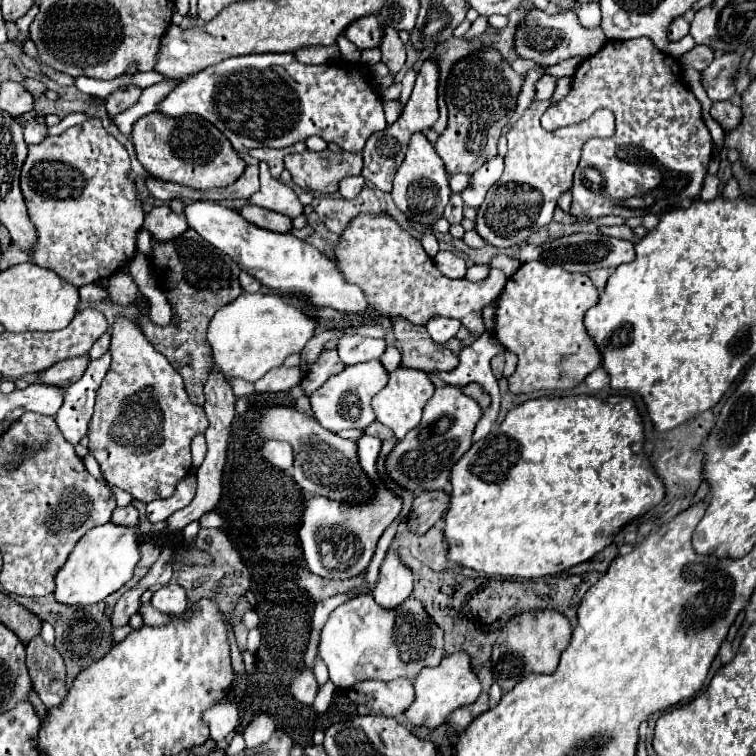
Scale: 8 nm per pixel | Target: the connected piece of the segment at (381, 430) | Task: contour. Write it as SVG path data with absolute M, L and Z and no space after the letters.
M373 421L373 423L365 429L365 433L371 435L371 437L379 437L381 441L385 441L385 439L393 439L393 433L391 433L385 425L381 425L379 421Z

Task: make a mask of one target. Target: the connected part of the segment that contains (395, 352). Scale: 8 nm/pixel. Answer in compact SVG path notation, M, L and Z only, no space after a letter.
M389 345L389 347L385 349L383 357L381 357L381 363L383 363L383 367L385 367L387 371L395 371L395 369L399 367L399 363L401 363L401 353L399 353L399 349Z

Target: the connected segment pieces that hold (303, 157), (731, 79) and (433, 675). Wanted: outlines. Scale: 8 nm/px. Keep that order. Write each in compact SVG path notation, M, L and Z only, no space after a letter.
M329 149L319 153L305 151L287 155L285 169L291 173L293 181L303 191L335 195L339 193L339 183L343 177L361 175L363 157L361 153L347 153L347 151L333 153Z
M727 53L715 59L705 71L701 71L701 81L711 101L723 101L737 93L735 73L739 71L739 61L739 53Z
M463 651L445 655L445 659L437 667L427 667L417 675L417 679L415 679L415 695L417 697L405 715L413 725L439 727L445 721L445 717L451 715L455 709L467 707L473 701L477 701L479 693L481 693L481 683L471 669L471 657Z

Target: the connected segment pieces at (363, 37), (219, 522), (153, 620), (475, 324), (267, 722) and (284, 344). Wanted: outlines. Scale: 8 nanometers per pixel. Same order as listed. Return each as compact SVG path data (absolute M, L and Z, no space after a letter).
M377 15L361 17L359 21L355 21L355 25L349 25L347 33L343 33L343 35L351 43L355 43L359 51L365 51L365 49L375 49L375 47L381 45L383 27L385 25L379 21Z
M215 511L205 513L199 520L199 523L201 527L205 528L223 528L225 526L225 521L223 521L223 518Z
M149 603L143 605L139 611L143 613L143 623L145 623L145 625L157 627L157 625L167 625L167 623L171 623L171 617L169 617L169 615L163 615L161 611L155 611Z
M361 213L357 215L333 251L333 261L339 273L347 279L347 283L357 285L363 289L367 299L365 313L337 313L331 307L315 307L307 303L301 295L287 295L289 299L299 299L307 305L307 311L313 313L311 317L323 325L325 329L349 329L359 327L365 323L375 323L377 317L387 319L407 319L415 325L427 325L433 317L449 317L457 319L463 327L475 333L483 333L483 319L481 311L487 303L497 299L501 287L505 285L507 277L499 269L491 269L491 275L485 281L471 283L467 279L449 279L435 267L433 259L425 253L419 239L411 237L407 229L403 229L391 215L387 213Z
M257 715L249 725L247 729L243 731L243 737L245 737L245 745L251 749L251 747L257 747L261 743L265 743L267 739L271 739L275 731L275 723L269 715Z
M241 293L237 301L231 301L227 307L215 313L209 323L207 341L211 345L211 357L215 369L233 379L245 379L255 383L267 371L283 365L283 361L299 353L305 343L313 337L315 321L307 317L301 309L293 307L287 299L275 293Z

